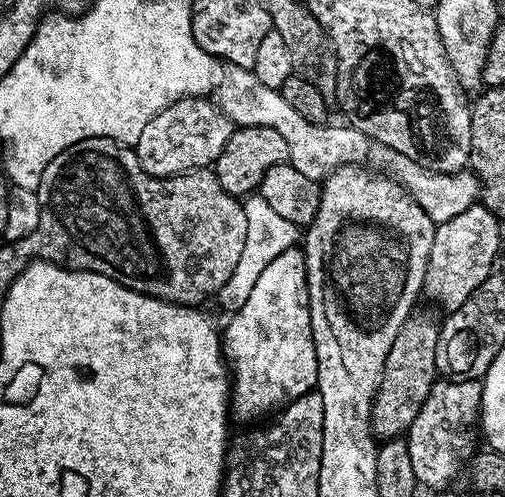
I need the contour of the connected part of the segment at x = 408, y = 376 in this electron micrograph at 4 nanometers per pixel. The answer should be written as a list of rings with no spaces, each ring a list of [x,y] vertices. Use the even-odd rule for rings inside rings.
[[[414,311],[399,327],[391,351],[387,351],[385,374],[373,401],[373,436],[378,439],[400,438],[415,423],[415,415],[423,407],[434,381],[438,380],[437,340],[441,330],[438,318]]]

